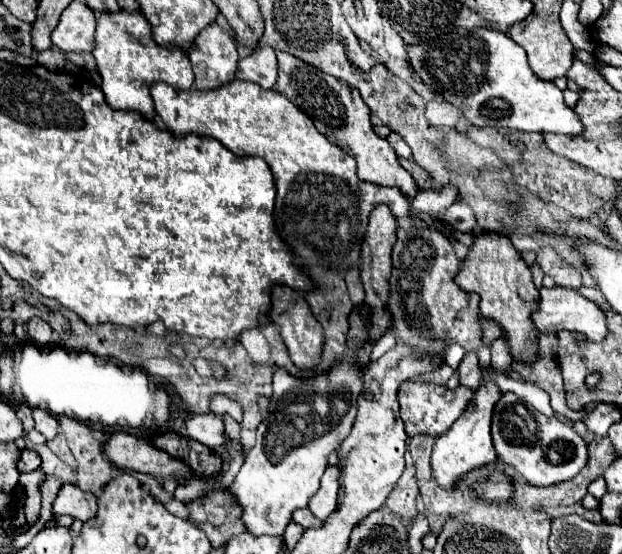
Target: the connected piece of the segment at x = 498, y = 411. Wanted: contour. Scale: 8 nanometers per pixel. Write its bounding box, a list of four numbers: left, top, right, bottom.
[493,392,589,486]

